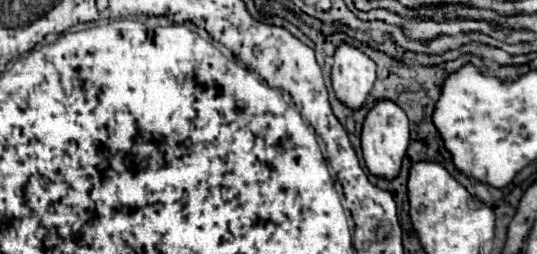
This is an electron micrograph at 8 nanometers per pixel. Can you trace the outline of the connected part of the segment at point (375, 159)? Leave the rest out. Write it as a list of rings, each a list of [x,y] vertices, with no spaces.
[[[376,100],[364,118],[362,134],[360,134],[366,168],[374,176],[384,176],[384,178],[398,176],[400,166],[402,166],[402,158],[408,148],[408,140],[410,140],[410,130],[408,130],[408,118],[406,118],[404,110],[400,110],[400,106],[396,106],[394,102]]]

